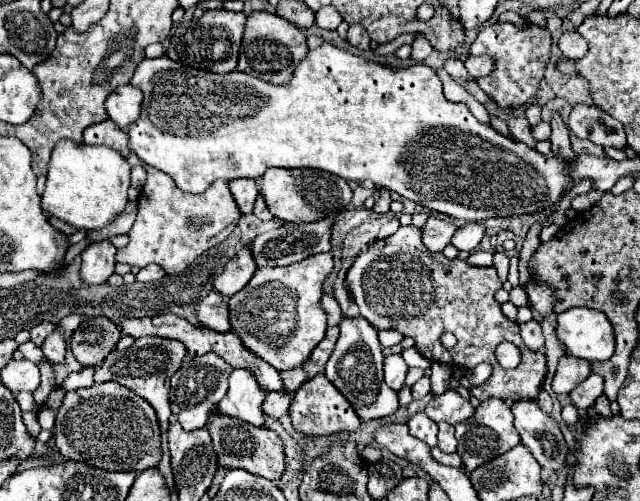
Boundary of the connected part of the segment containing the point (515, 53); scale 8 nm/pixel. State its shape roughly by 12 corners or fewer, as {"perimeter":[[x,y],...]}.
{"perimeter":[[534,24],[486,26],[470,54],[494,58],[476,80],[500,110],[536,96],[552,46]]}

